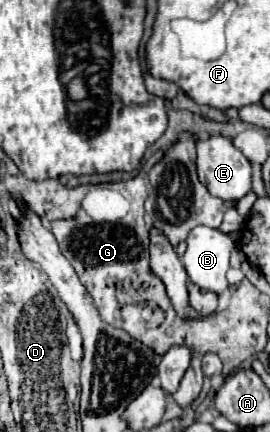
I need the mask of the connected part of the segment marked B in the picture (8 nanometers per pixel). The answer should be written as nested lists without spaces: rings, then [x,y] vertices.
[[[196,226],[190,232],[186,244],[188,248],[182,262],[190,282],[196,284],[202,292],[222,294],[228,288],[226,272],[234,242],[220,230]]]

